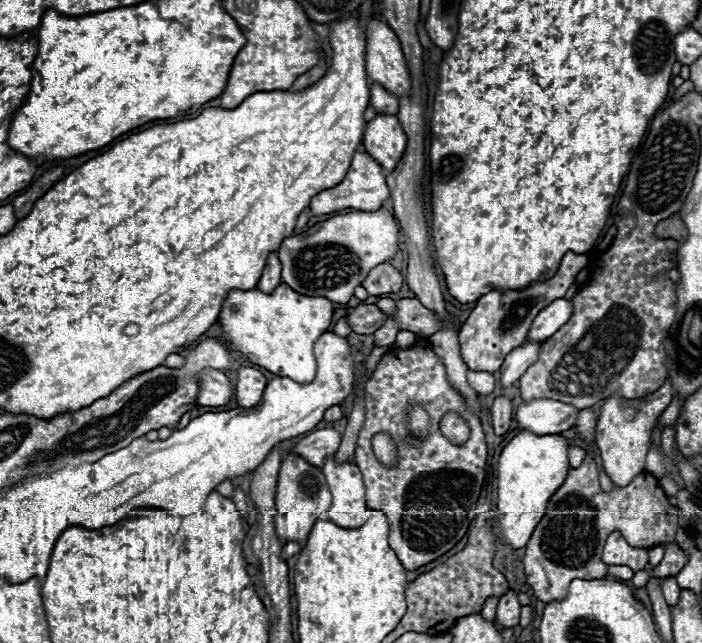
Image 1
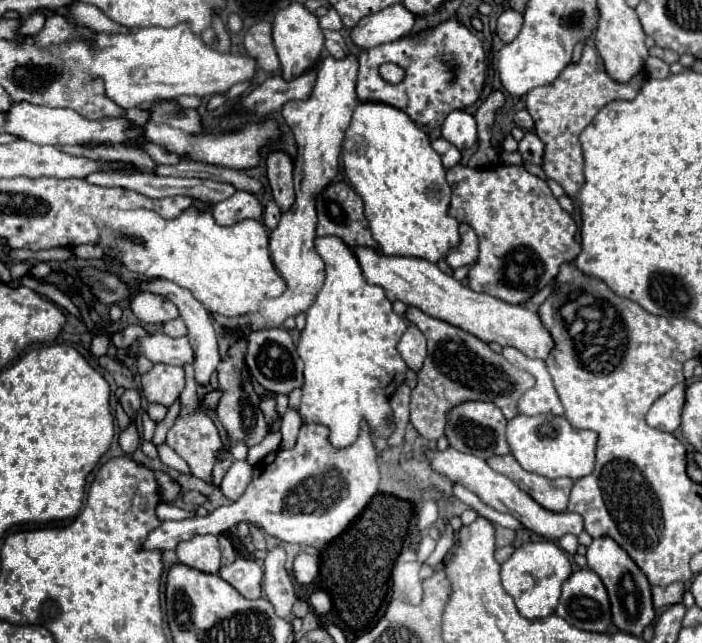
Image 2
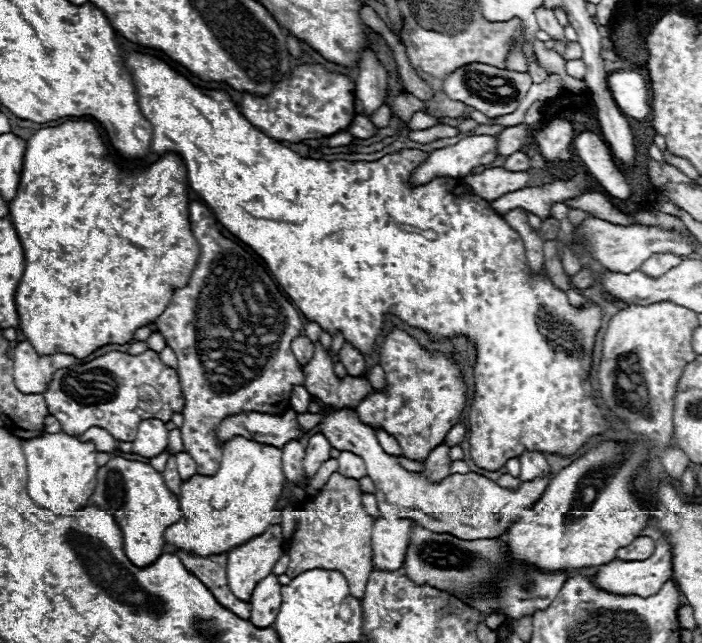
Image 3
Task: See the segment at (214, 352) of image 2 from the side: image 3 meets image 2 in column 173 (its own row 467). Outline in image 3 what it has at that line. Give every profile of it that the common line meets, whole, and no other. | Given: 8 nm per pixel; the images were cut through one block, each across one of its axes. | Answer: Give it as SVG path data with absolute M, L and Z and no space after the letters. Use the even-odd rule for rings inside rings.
M290 440L282 446L282 470L286 480L298 482L302 478L302 460L304 460L304 446L298 440Z

